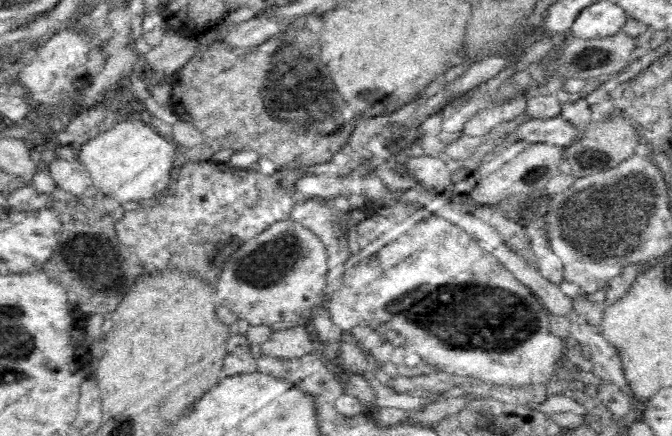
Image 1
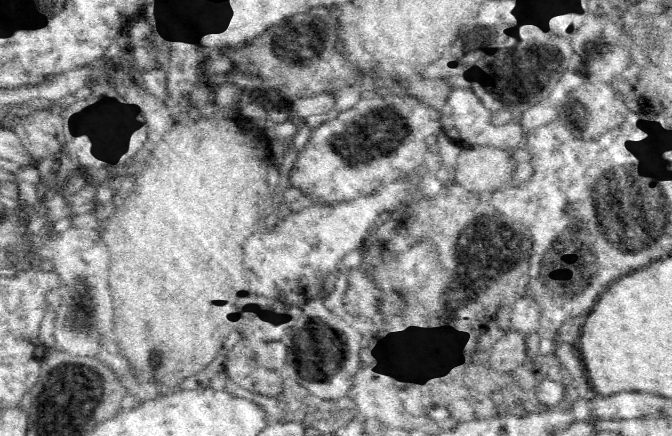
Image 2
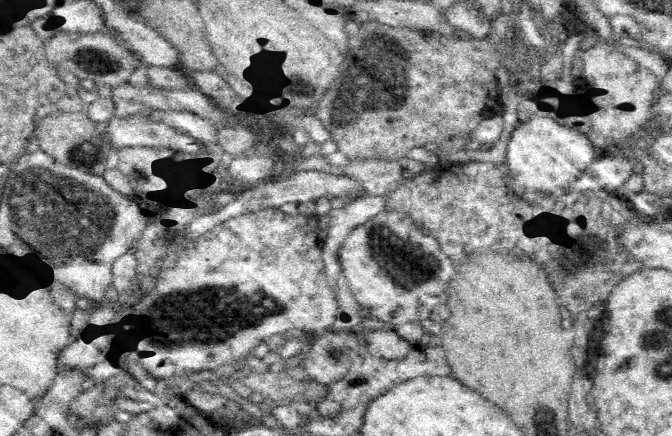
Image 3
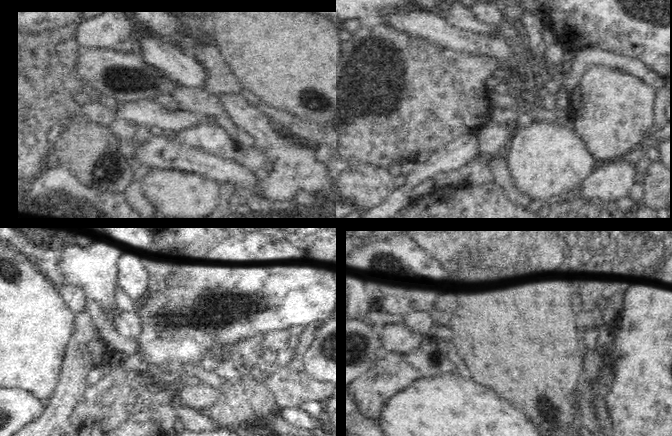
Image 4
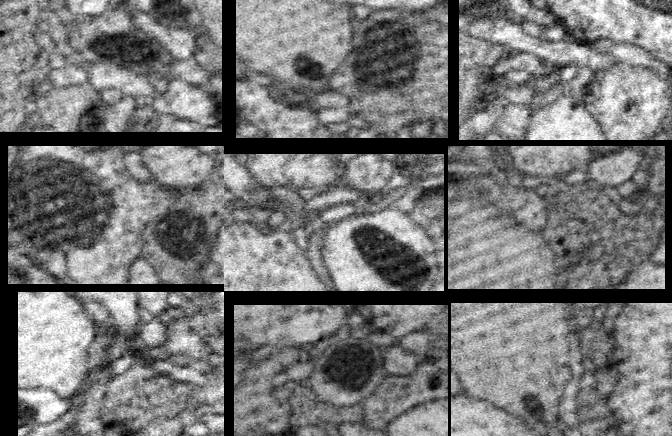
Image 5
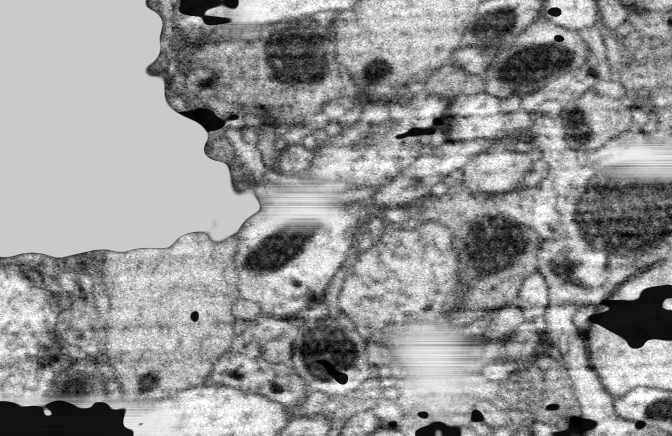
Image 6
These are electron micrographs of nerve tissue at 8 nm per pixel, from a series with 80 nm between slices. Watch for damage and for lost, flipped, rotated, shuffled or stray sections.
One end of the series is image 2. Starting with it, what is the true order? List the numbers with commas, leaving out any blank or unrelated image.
2, 6, 5, 4, 3, 1

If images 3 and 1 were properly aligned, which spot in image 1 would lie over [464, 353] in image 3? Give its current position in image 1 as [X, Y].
[207, 353]

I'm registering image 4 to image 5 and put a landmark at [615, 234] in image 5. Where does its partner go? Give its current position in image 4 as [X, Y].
[630, 264]

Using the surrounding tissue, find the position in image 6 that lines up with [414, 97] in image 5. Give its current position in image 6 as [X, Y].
[268, 105]

